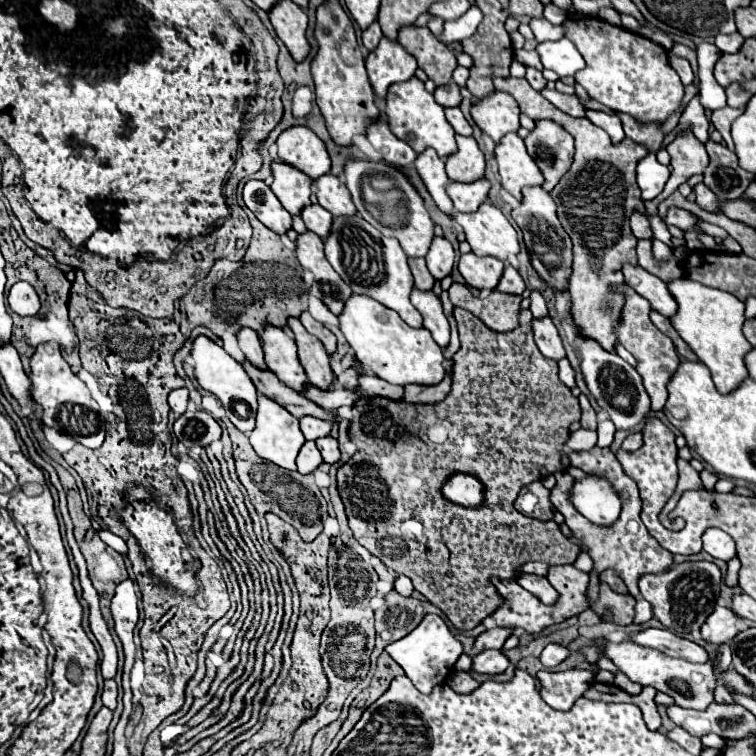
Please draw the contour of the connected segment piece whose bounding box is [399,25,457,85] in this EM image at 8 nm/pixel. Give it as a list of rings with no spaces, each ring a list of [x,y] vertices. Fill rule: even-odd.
[[[405,25],[399,29],[399,43],[407,47],[411,55],[417,57],[419,67],[435,81],[435,85],[447,85],[453,81],[453,71],[457,67],[455,55],[431,33],[429,27]]]

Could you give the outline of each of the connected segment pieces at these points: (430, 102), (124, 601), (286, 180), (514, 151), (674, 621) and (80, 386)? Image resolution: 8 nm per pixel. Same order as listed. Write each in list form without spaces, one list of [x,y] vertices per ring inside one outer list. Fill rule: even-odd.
[[[411,77],[405,83],[393,83],[387,91],[387,107],[385,107],[385,115],[387,121],[391,125],[391,131],[395,135],[399,135],[399,139],[407,141],[415,153],[421,153],[425,147],[433,147],[439,157],[447,157],[455,151],[455,131],[449,125],[449,121],[445,119],[443,107],[435,101],[435,97],[425,89],[423,81],[417,77]]]
[[[125,579],[119,587],[115,597],[111,599],[111,613],[115,619],[115,633],[119,635],[123,649],[125,649],[125,665],[123,665],[123,715],[115,727],[115,737],[121,737],[125,731],[125,725],[129,721],[133,703],[131,703],[131,689],[129,689],[129,671],[133,667],[133,657],[135,657],[135,643],[133,643],[133,629],[139,619],[137,611],[137,595],[135,595],[135,585],[131,579]]]
[[[277,157],[271,163],[271,171],[273,171],[271,191],[277,195],[277,199],[283,203],[283,207],[291,215],[297,215],[305,205],[311,203],[309,201],[309,197],[311,197],[311,179],[303,171],[295,169],[293,165],[283,163]]]
[[[507,133],[495,147],[501,185],[517,199],[523,199],[523,187],[543,185],[545,179],[535,161],[525,151],[525,143],[517,133]]]
[[[683,561],[663,573],[647,573],[639,579],[643,599],[653,605],[653,615],[671,631],[679,635],[701,629],[709,613],[715,609],[719,597],[721,569],[711,561]]]
[[[41,343],[31,357],[31,383],[33,383],[33,399],[43,407],[43,423],[61,433],[71,435],[77,443],[97,449],[105,439],[105,419],[99,413],[97,401],[91,397],[87,385],[69,369],[67,361],[61,357],[59,345]]]

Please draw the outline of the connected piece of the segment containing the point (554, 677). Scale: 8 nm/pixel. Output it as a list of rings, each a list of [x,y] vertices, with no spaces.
[[[569,669],[569,671],[539,671],[541,697],[547,705],[559,711],[569,711],[573,703],[591,687],[595,681],[595,669]]]

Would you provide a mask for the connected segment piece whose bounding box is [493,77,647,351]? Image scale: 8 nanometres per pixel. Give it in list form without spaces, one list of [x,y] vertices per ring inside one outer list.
[[[493,77],[493,85],[497,91],[513,95],[519,103],[521,113],[529,115],[533,121],[555,121],[575,139],[573,165],[563,175],[559,185],[551,191],[551,197],[557,203],[559,221],[573,241],[573,275],[569,279],[569,293],[573,299],[571,315],[575,317],[575,323],[581,327],[585,337],[591,337],[599,341],[607,351],[613,351],[617,343],[613,325],[619,319],[623,299],[619,297],[619,293],[609,293],[607,285],[623,283],[623,265],[637,263],[637,237],[631,233],[629,217],[635,209],[643,211],[635,167],[647,155],[647,149],[629,139],[623,139],[617,145],[611,143],[609,135],[603,129],[593,125],[587,117],[577,119],[563,113],[541,93],[531,89],[527,79]]]

